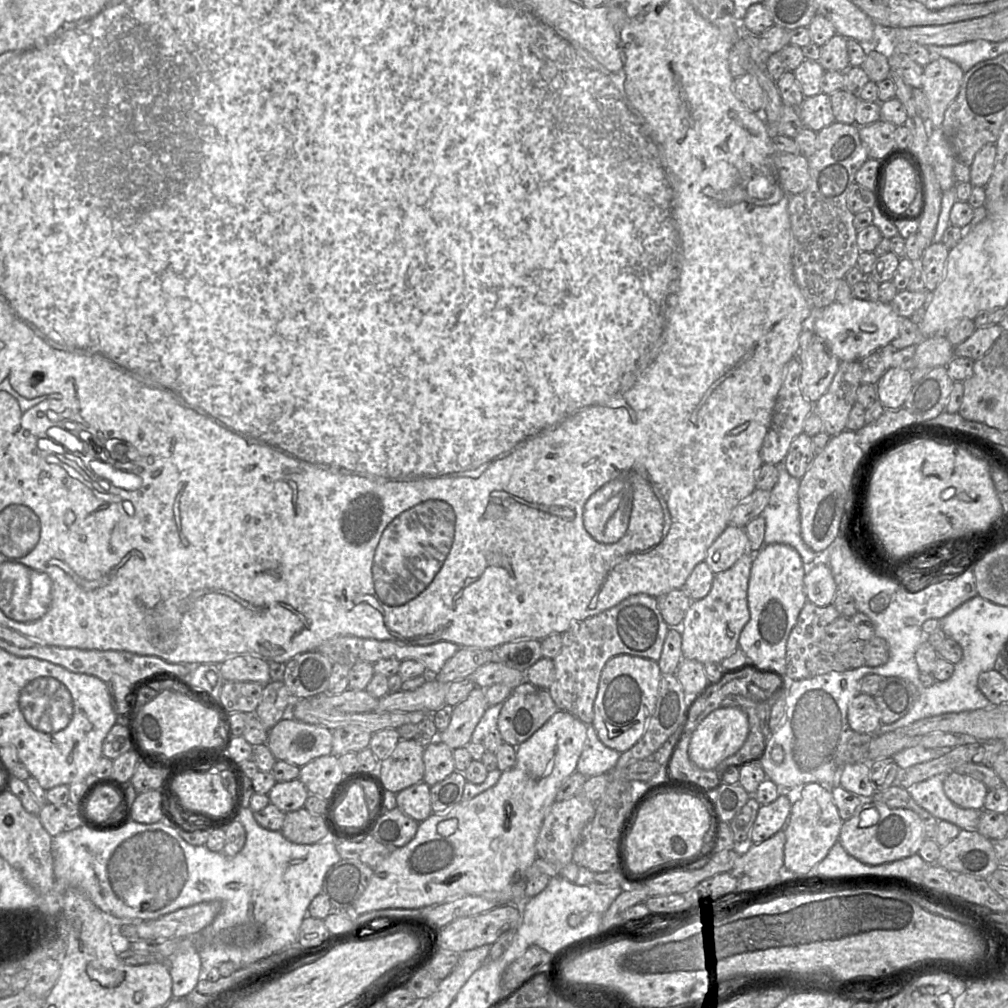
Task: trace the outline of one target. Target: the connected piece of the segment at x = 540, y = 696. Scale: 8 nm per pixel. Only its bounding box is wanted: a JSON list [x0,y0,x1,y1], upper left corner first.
[497,681,557,748]

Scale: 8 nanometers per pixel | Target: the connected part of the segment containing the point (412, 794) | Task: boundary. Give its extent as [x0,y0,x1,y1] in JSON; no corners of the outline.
[396,781,432,823]

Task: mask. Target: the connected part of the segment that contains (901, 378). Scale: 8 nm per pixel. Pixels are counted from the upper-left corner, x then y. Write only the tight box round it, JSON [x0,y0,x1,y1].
[876,368,913,410]

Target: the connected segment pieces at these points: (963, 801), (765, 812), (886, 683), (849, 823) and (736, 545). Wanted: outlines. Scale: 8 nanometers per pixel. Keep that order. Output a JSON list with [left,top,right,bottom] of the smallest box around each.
[[943,771,988,810],[749,793,791,844],[874,677,917,725],[838,799,925,866],[704,524,748,575]]

